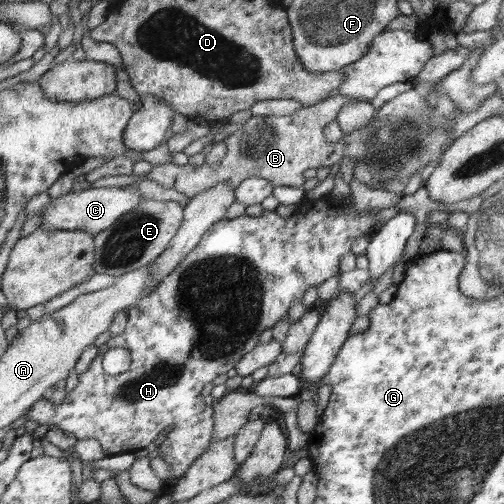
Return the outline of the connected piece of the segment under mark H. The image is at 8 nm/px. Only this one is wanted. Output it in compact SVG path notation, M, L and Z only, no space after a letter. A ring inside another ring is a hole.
M322 196L319 200L308 200L304 199L299 205L298 210L295 212L291 217L289 218L282 218L282 216L279 216L276 211L269 212L266 211L262 216L258 216L258 218L253 218L252 216L242 216L233 220L222 220L220 223L217 223L215 227L212 227L210 230L206 232L206 234L203 235L203 240L196 246L195 250L191 252L191 254L188 254L187 258L184 258L183 262L180 262L179 266L175 268L175 270L171 273L171 275L168 275L165 279L162 279L157 288L148 296L144 297L142 301L140 301L136 306L130 308L130 311L127 314L127 322L126 327L124 328L124 332L120 334L113 335L107 342L100 345L100 347L96 348L97 355L93 359L92 363L88 366L88 369L86 372L82 372L82 374L78 375L79 381L78 385L69 393L66 393L64 396L64 401L56 408L56 404L54 402L50 401L49 399L40 399L40 402L36 403L34 407L32 407L32 411L26 412L25 416L27 417L28 421L32 421L33 423L37 423L39 425L48 425L50 426L56 426L56 428L59 428L60 430L64 432L68 432L69 434L72 434L74 438L77 438L77 440L90 440L90 438L94 438L94 440L98 440L100 442L102 448L104 448L104 452L106 452L106 455L114 455L114 454L121 454L121 453L134 453L134 450L140 450L142 448L146 448L150 444L150 442L154 442L156 438L158 438L158 434L164 430L164 428L168 428L168 426L174 426L174 430L172 432L168 433L168 436L166 436L165 440L158 446L160 449L160 452L158 452L158 456L160 458L163 458L166 460L166 462L170 463L170 467L172 467L172 478L182 478L184 474L190 468L192 467L192 464L194 464L195 460L199 458L200 455L204 454L204 451L208 450L208 447L212 446L212 426L215 426L215 420L212 420L212 406L204 404L202 402L202 398L200 398L200 390L204 388L204 384L206 382L212 382L218 374L226 374L228 370L232 370L232 368L235 368L236 363L240 362L240 359L243 358L244 355L248 354L248 352L254 350L256 346L258 346L259 343L259 334L262 334L267 329L271 329L275 326L276 323L281 322L284 320L284 318L287 318L288 313L290 312L290 305L294 303L294 301L300 301L302 300L302 296L304 295L304 292L306 290L309 290L312 286L318 286L322 284L322 282L325 282L328 280L328 278L331 278L332 276L335 276L336 274L340 274L340 259L342 259L342 255L350 252L350 246L352 246L352 240L356 240L356 238L360 238L370 230L370 226L372 226L372 220L370 220L370 216L368 216L368 212L377 212L377 211L356 211L353 208L353 205L350 203L348 205L344 204L338 204L334 202L334 200L330 199L330 196ZM111 348L126 348L130 351L130 358L131 358L131 364L130 368L126 370L126 372L122 372L122 374L118 374L116 376L111 376L102 368L102 361L103 356L108 349Z

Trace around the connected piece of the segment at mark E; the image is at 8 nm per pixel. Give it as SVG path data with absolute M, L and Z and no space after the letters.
M143 200L138 208L124 215L112 228L96 235L96 263L99 273L120 277L146 267L167 250L183 225L184 206L178 202Z

